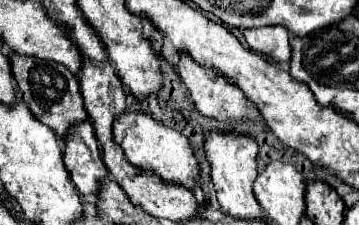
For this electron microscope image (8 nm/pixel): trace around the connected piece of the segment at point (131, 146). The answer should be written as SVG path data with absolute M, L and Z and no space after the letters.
M126 111L120 117L116 117L116 121L112 123L112 137L114 143L122 147L130 165L154 171L162 179L184 185L192 191L198 187L198 179L200 179L198 159L194 157L188 139L176 129L170 129L160 121L154 121L144 111Z

